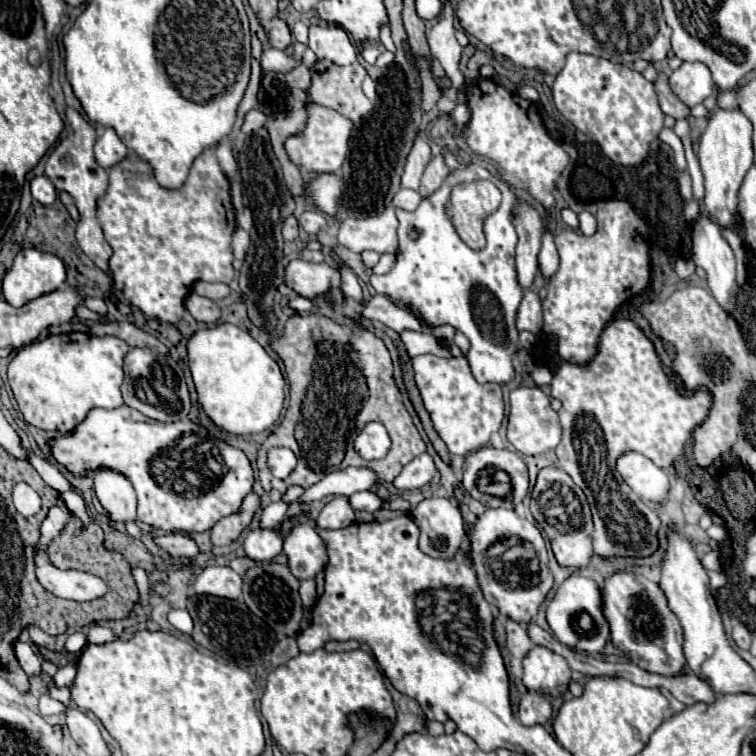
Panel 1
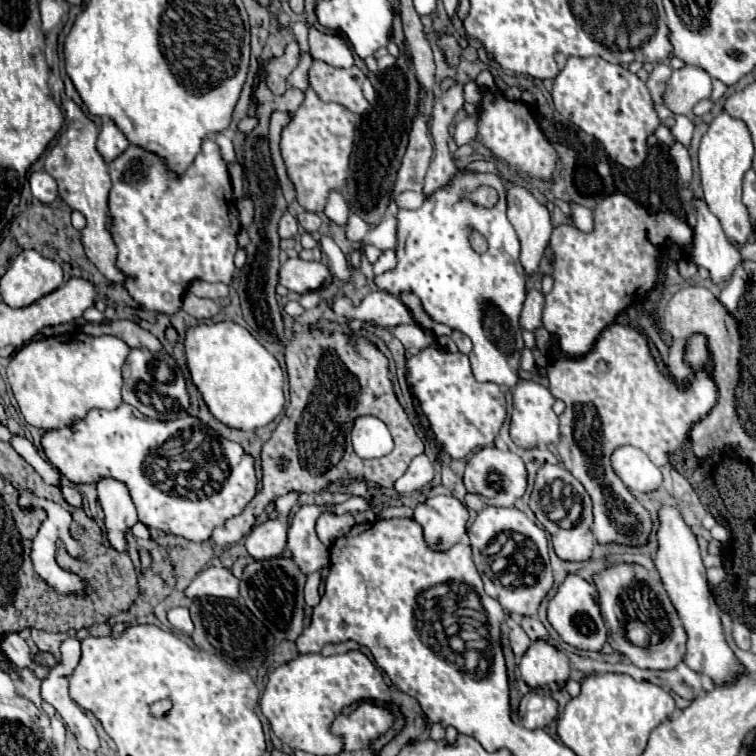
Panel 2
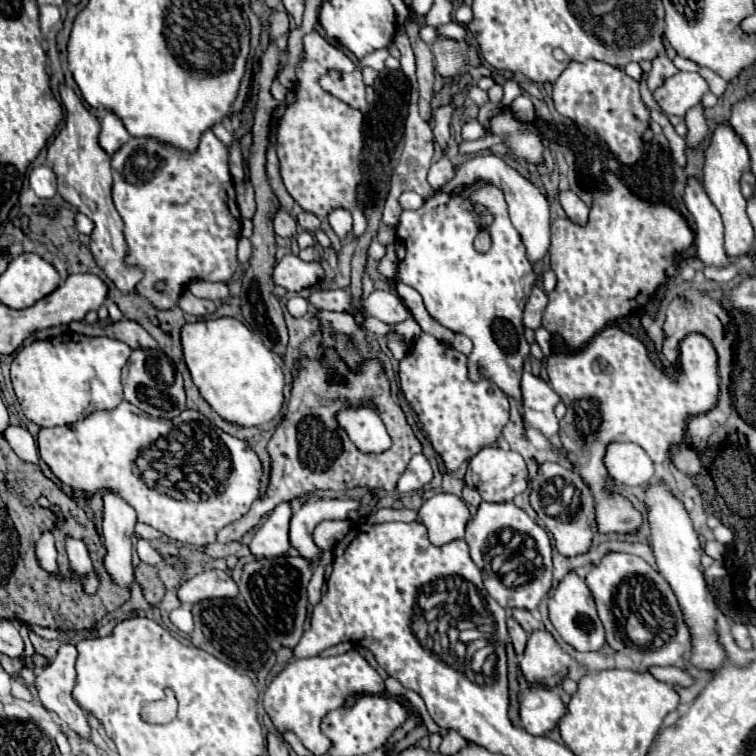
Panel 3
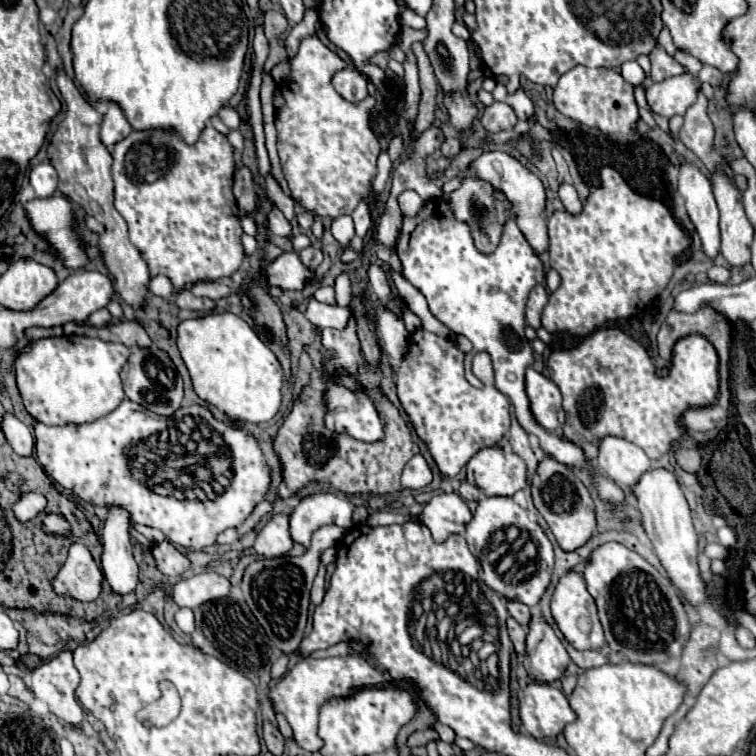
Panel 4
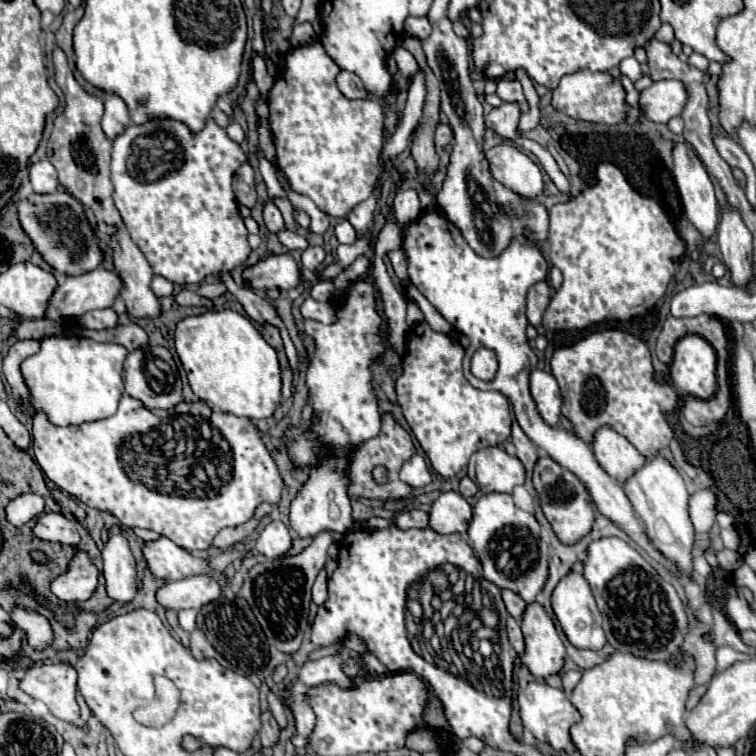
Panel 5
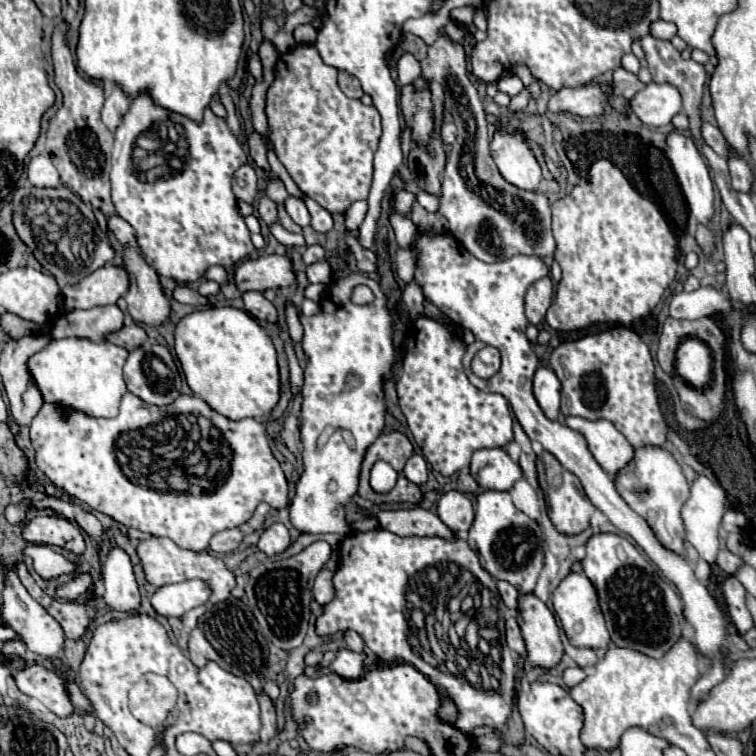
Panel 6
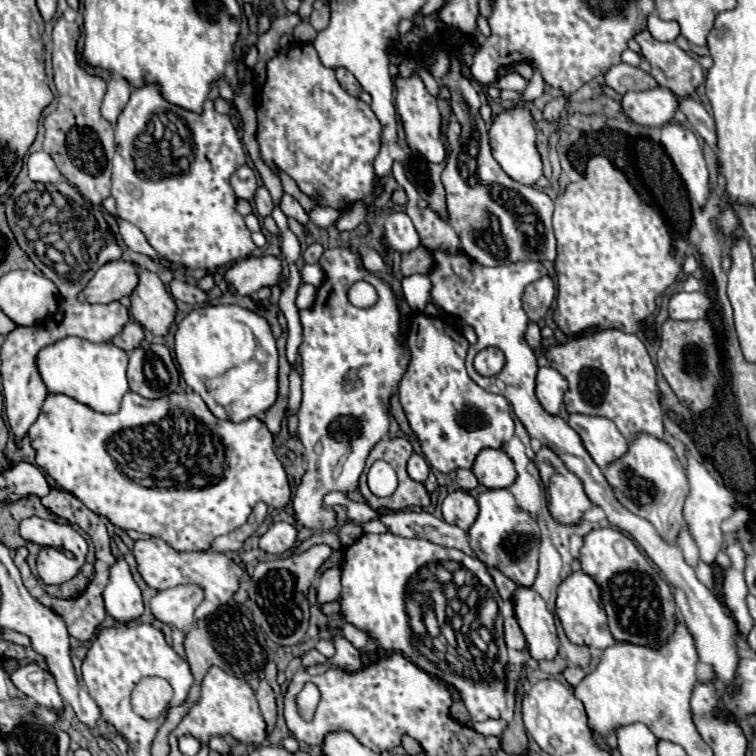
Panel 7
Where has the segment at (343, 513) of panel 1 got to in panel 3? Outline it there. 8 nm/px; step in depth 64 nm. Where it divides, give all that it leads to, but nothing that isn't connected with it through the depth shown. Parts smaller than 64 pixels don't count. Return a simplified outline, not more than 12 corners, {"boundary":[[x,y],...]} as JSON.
{"boundary":[[324,520],[314,530],[322,550],[350,532],[352,520]]}

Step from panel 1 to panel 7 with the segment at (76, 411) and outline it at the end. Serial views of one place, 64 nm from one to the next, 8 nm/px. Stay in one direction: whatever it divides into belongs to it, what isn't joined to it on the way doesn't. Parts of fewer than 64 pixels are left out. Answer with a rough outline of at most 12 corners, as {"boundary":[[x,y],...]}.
{"boundary":[[68,336],[42,348],[38,374],[64,394],[116,414],[128,354]]}

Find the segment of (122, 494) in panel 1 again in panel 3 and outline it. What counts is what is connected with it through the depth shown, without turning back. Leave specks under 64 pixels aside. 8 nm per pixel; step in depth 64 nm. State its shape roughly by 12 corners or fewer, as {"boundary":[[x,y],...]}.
{"boundary":[[114,490],[104,500],[106,570],[134,582],[136,510]]}

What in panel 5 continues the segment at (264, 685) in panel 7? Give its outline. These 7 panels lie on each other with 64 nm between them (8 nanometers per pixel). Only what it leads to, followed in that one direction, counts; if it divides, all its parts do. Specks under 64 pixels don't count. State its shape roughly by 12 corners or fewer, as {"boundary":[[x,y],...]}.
{"boundary":[[272,712],[262,714],[262,746],[274,748],[280,726]]}

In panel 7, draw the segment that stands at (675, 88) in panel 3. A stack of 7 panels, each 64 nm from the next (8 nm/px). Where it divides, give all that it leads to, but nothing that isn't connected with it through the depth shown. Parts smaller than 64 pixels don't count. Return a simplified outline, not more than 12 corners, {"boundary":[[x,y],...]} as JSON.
{"boundary":[[672,90],[628,92],[622,110],[642,126],[666,126],[678,110]]}

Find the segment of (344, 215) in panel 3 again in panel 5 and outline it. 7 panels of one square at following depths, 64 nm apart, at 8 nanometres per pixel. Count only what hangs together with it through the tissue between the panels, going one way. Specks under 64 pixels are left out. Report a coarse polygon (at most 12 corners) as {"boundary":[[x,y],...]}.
{"boundary":[[348,220],[334,226],[340,244],[356,242],[356,230]]}

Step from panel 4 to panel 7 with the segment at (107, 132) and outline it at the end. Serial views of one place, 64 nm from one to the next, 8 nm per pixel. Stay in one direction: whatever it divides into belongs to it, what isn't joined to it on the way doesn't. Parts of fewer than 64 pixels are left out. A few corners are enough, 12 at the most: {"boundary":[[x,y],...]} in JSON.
{"boundary":[[112,76],[102,116],[114,126],[130,100],[130,84]]}

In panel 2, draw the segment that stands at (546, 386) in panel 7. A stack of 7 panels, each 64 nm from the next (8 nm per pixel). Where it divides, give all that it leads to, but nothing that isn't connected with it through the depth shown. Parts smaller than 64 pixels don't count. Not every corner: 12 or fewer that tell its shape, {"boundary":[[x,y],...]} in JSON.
{"boundary":[[532,380],[512,390],[510,438],[522,450],[558,442],[554,396]]}

